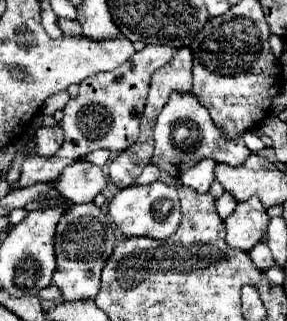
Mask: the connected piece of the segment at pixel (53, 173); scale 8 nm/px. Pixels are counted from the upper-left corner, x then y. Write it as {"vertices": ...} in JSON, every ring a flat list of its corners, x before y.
{"vertices":[[146,45,134,55,134,61,128,61,114,71,96,73,84,79,84,83,80,83,78,95,68,101,62,111,62,129,66,129,66,137,60,151,48,159,34,157,36,181,54,181,64,171,64,167,96,149,110,149,118,153,122,147,132,145,138,139,138,119,146,105,150,75,168,63,174,53,176,49,170,45]]}

